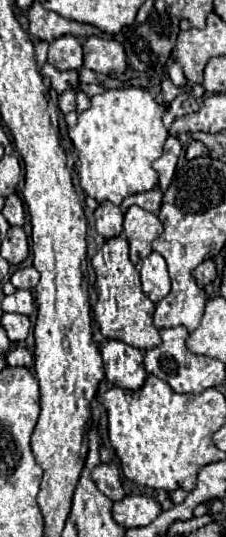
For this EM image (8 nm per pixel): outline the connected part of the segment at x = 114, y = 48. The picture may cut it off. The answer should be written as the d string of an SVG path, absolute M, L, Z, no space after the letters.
M87 37L83 43L83 67L89 67L91 71L105 73L105 75L123 75L127 67L127 57L115 39L103 39L103 37Z

